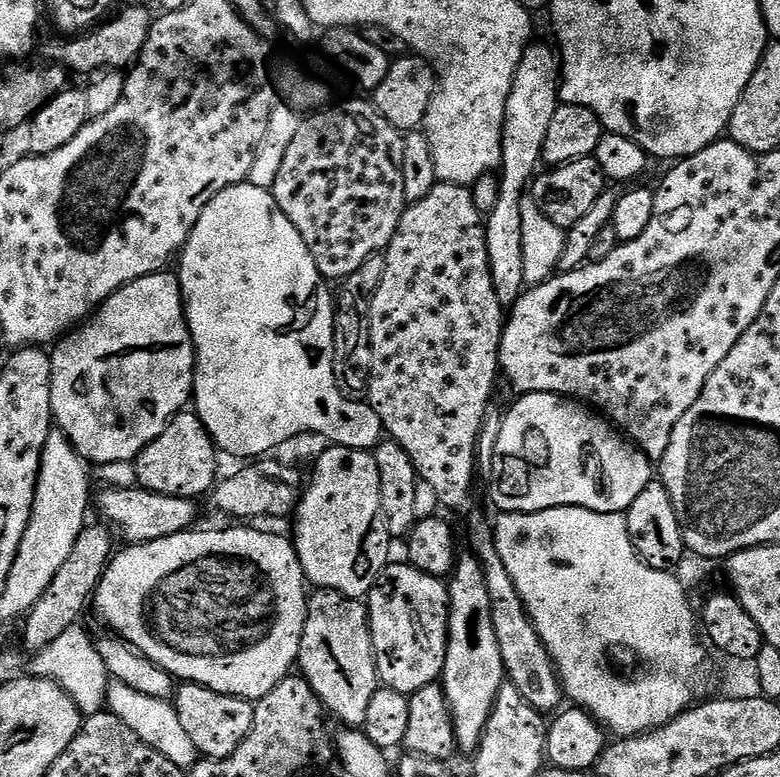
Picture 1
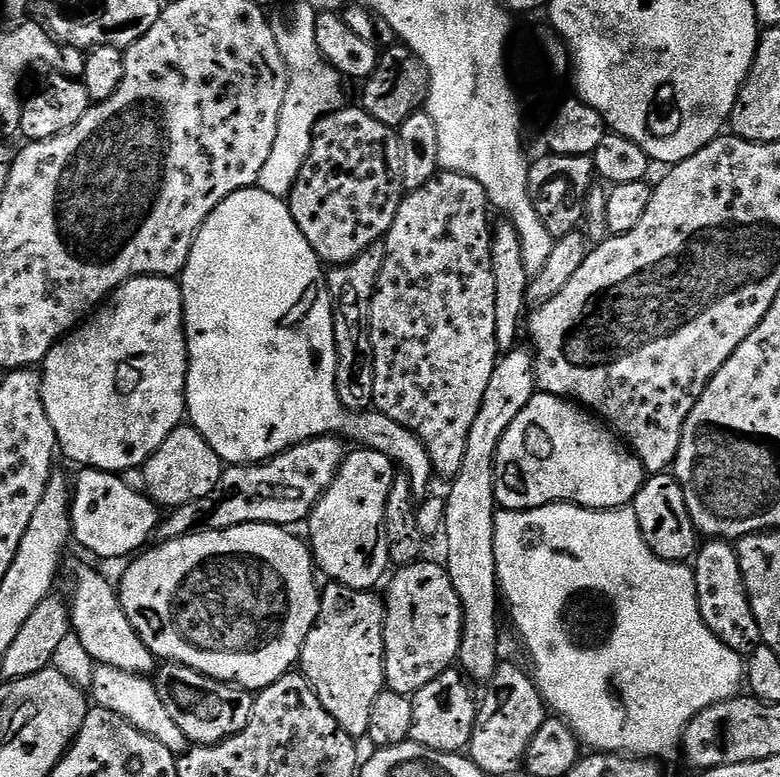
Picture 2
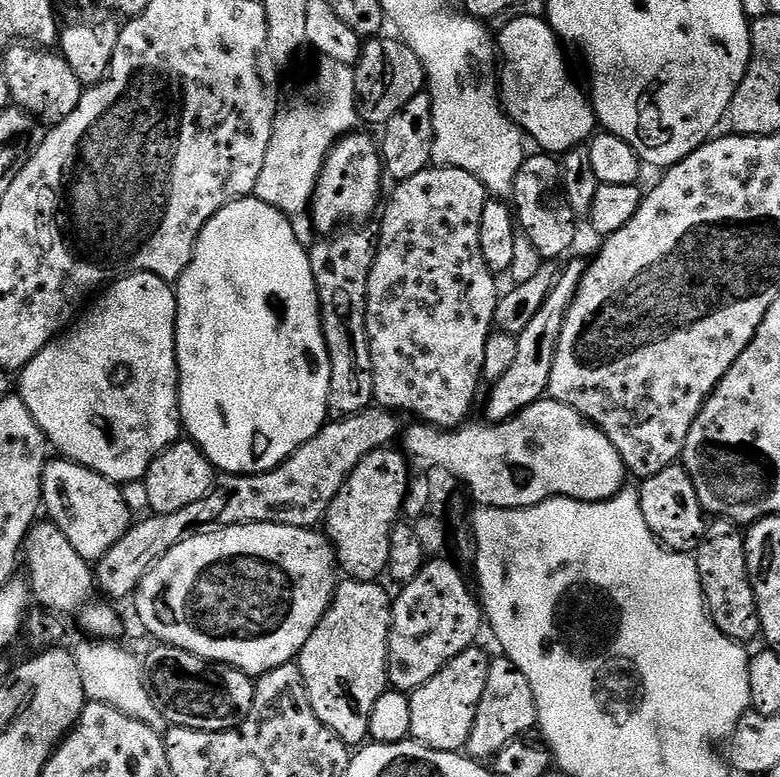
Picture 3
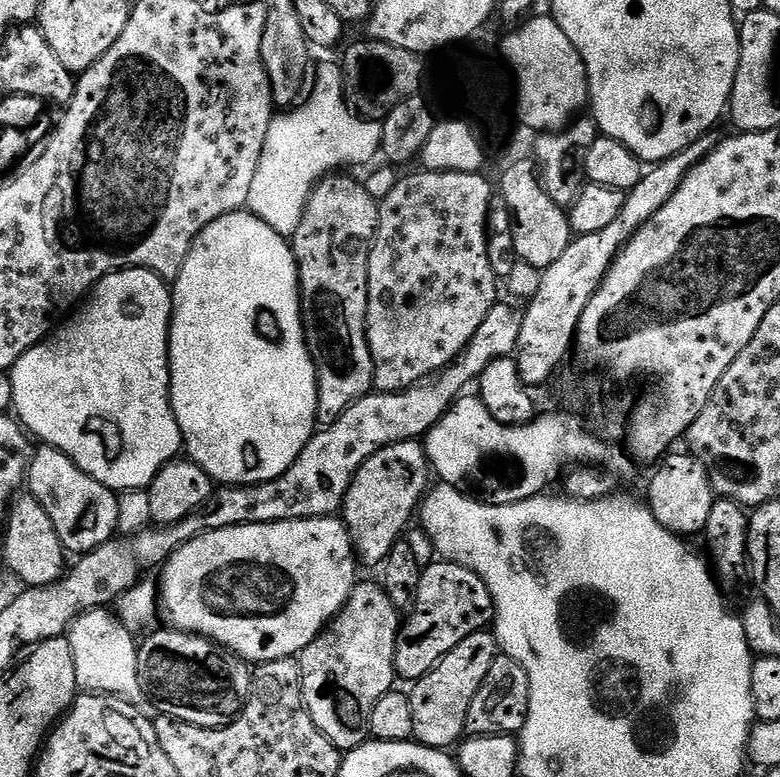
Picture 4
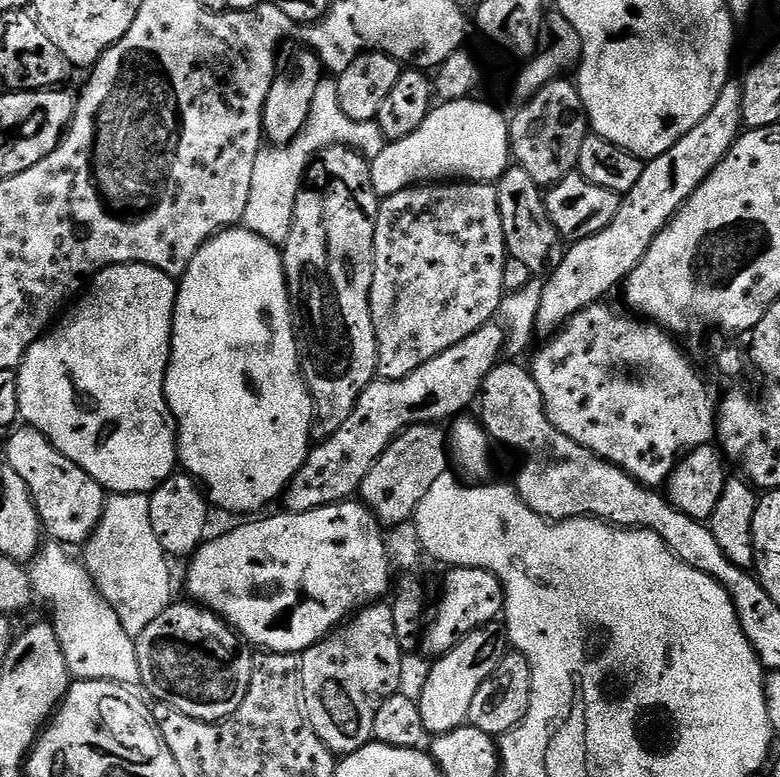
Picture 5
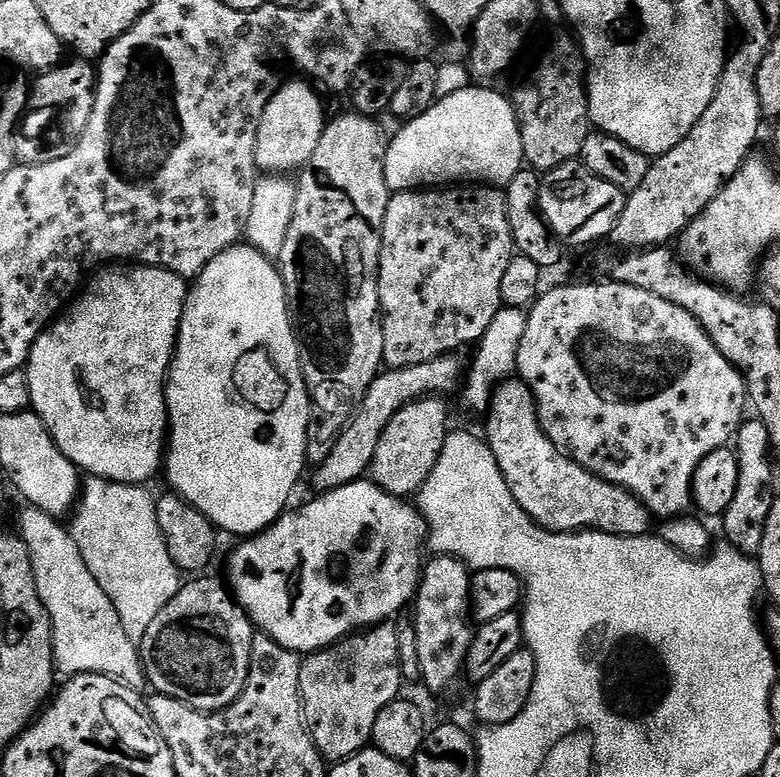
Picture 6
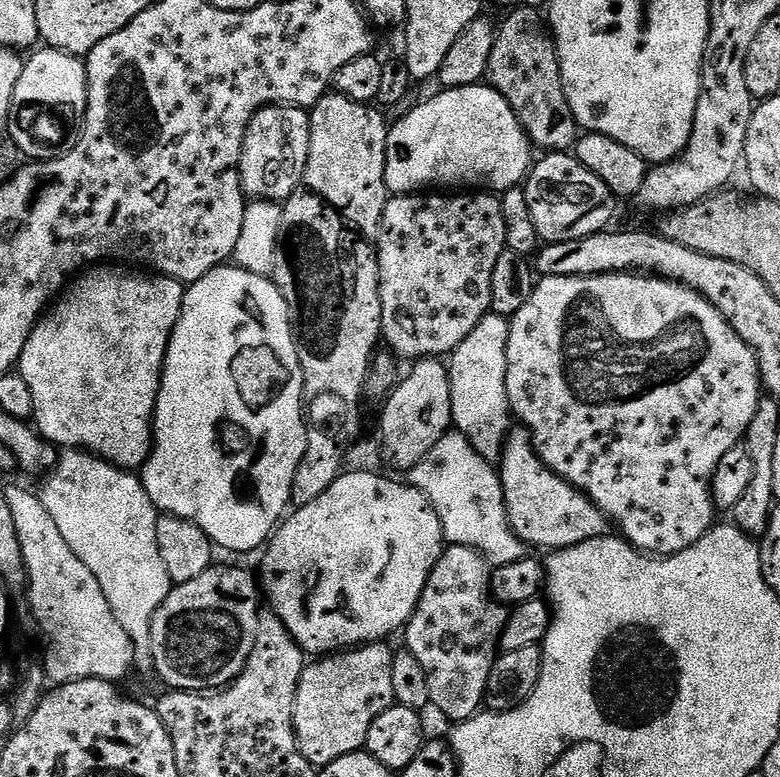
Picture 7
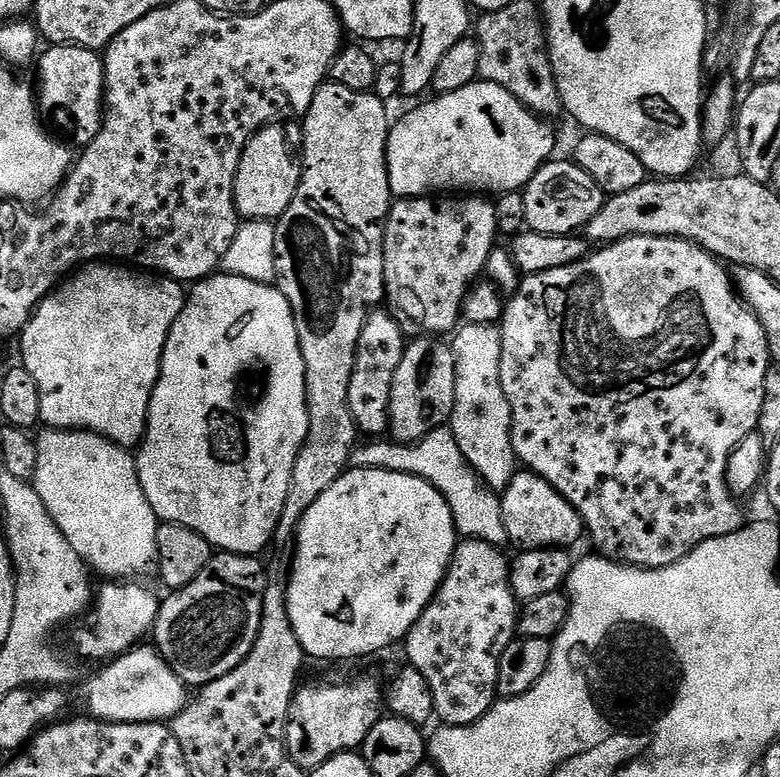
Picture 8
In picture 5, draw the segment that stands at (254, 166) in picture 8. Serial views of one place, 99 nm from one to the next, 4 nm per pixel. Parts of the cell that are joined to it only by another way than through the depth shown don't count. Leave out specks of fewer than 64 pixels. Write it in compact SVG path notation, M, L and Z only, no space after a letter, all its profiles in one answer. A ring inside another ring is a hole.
M285 47L276 61L274 82L266 98L264 111L264 135L273 145L289 144L306 126L310 108L314 106L314 93L322 79L322 60L315 51L308 48Z

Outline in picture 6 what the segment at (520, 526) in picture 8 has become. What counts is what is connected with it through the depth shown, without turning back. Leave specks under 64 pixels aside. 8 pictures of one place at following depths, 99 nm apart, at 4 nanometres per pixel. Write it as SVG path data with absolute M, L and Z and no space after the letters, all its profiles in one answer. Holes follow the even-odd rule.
M509 378L496 387L486 413L486 439L514 502L532 521L549 532L595 530L615 536L646 536L654 517L634 493L598 478L576 464L542 430L536 400L519 378Z

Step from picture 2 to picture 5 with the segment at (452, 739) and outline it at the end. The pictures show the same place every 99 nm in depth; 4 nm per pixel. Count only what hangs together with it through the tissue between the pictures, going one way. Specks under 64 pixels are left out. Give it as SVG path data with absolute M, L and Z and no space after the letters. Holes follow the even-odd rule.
M493 622L466 634L466 638L459 640L449 652L433 663L436 665L429 670L418 695L422 726L426 726L432 736L441 736L468 724L474 694L478 694L482 682L486 682L486 678L498 670L498 662L502 662L509 648L507 627L503 623Z

